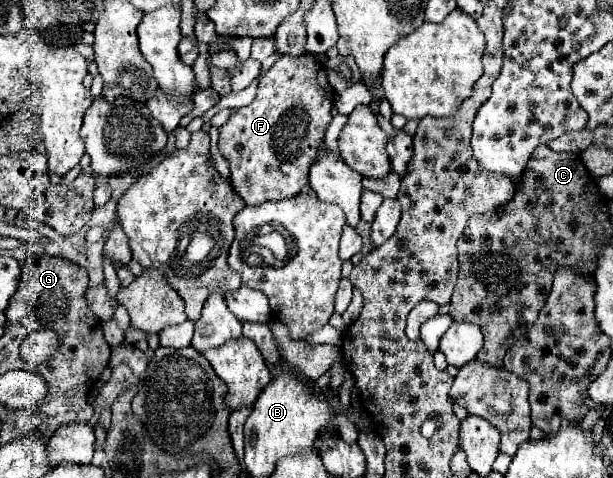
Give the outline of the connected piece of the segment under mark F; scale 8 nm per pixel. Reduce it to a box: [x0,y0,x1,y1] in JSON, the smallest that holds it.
[218,54,335,204]

